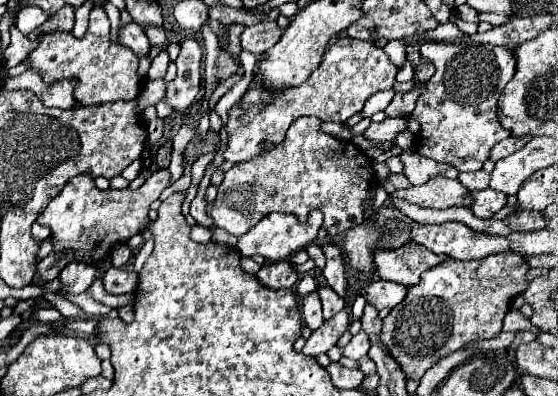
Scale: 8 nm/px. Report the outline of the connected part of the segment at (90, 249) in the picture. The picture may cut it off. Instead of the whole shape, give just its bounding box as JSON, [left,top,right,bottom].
[36,168,170,308]

